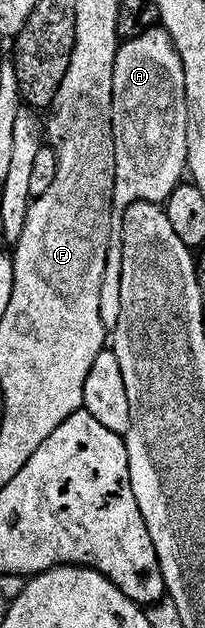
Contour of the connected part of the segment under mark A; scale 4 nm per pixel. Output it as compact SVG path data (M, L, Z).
M157 27L146 31L138 38L125 40L118 49L116 66L113 69L113 140L116 144L116 189L114 190L114 214L121 217L136 203L163 204L172 192L183 182L187 174L188 153L188 109L187 89L185 88L184 65L179 54L176 53L174 42L165 28Z

